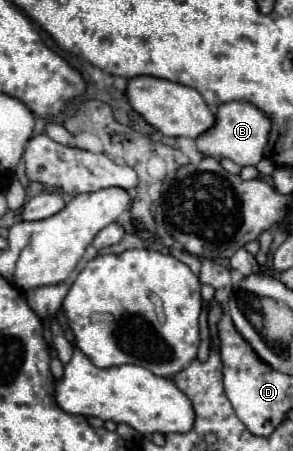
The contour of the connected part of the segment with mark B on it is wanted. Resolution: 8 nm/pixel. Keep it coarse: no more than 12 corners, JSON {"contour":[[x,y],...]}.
{"contour":[[232,100],[196,144],[214,158],[256,166],[272,120]]}

